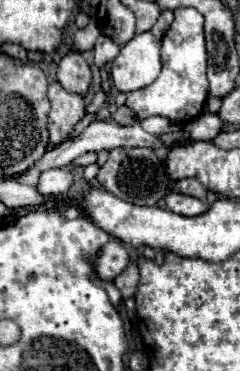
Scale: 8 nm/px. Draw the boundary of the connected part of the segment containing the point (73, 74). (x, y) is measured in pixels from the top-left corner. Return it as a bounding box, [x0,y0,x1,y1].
[57,52,91,96]

